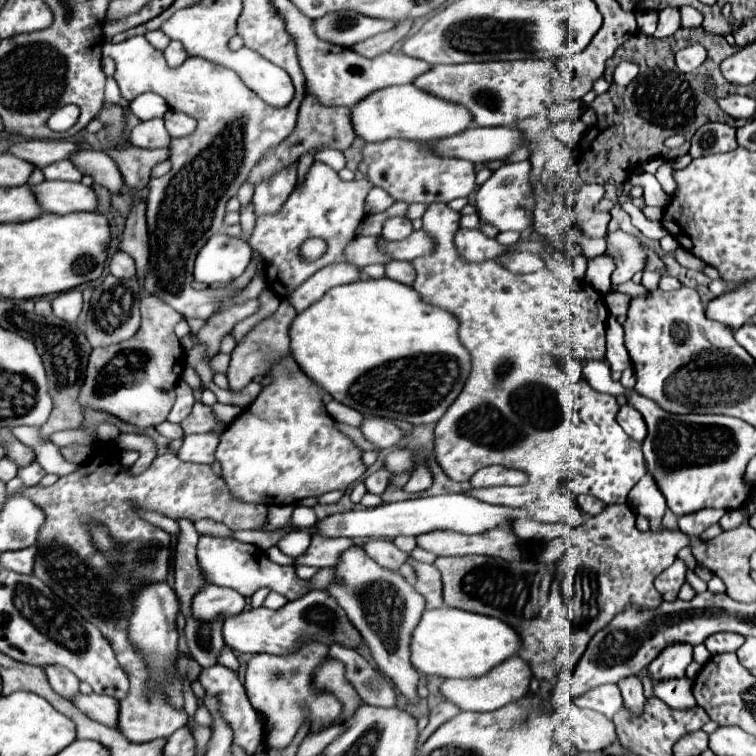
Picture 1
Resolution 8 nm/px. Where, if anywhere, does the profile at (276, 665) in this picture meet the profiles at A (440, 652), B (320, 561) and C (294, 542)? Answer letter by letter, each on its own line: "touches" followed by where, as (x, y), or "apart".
A: apart
B: apart
C: apart

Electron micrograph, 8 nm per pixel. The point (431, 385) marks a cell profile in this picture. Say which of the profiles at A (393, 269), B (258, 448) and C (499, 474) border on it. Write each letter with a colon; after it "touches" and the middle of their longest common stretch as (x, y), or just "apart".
A: touches (398, 281)
B: touches (304, 373)
C: apart

